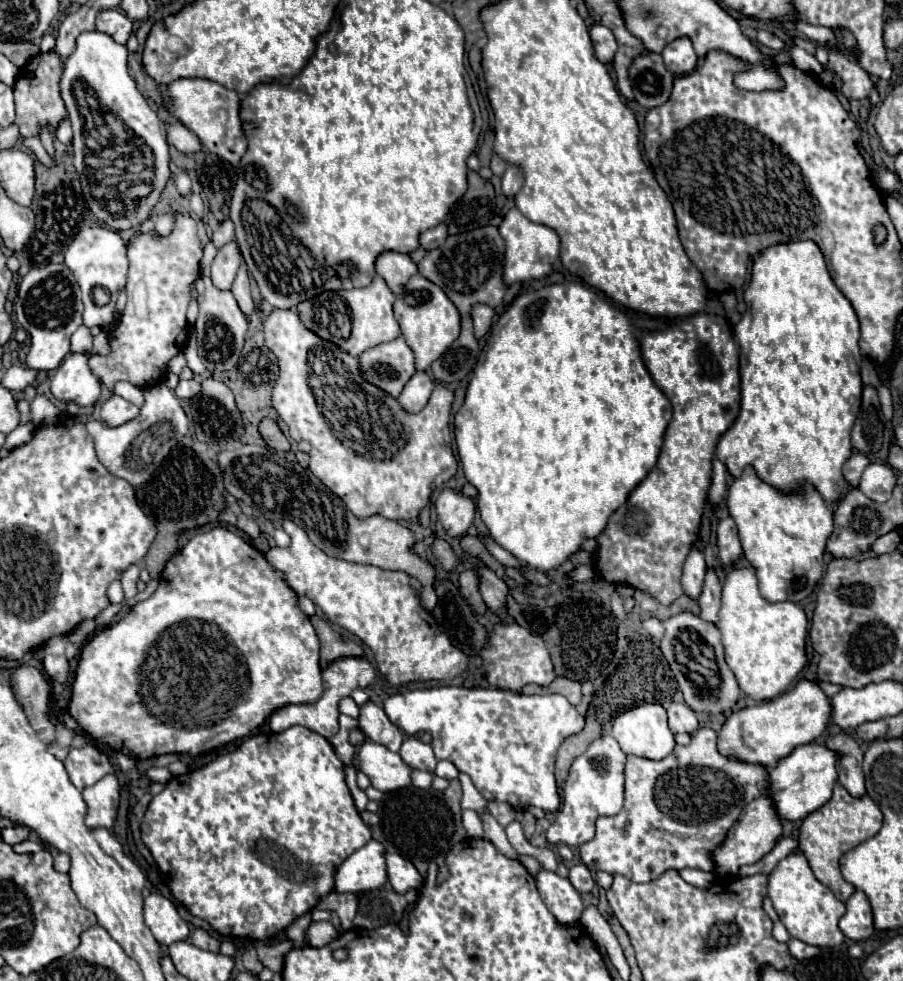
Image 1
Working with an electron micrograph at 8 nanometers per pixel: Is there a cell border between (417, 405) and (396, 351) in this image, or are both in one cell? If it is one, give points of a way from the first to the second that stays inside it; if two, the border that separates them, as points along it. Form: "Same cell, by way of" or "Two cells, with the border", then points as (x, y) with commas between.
Two cells, with the border (397, 399), (402, 393), (404, 386), (406, 386), (410, 378), (417, 371)

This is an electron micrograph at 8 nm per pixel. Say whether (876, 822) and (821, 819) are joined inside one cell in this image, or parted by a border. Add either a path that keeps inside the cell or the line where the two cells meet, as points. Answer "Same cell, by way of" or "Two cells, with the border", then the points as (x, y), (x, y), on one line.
Same cell, by way of (850, 838)

